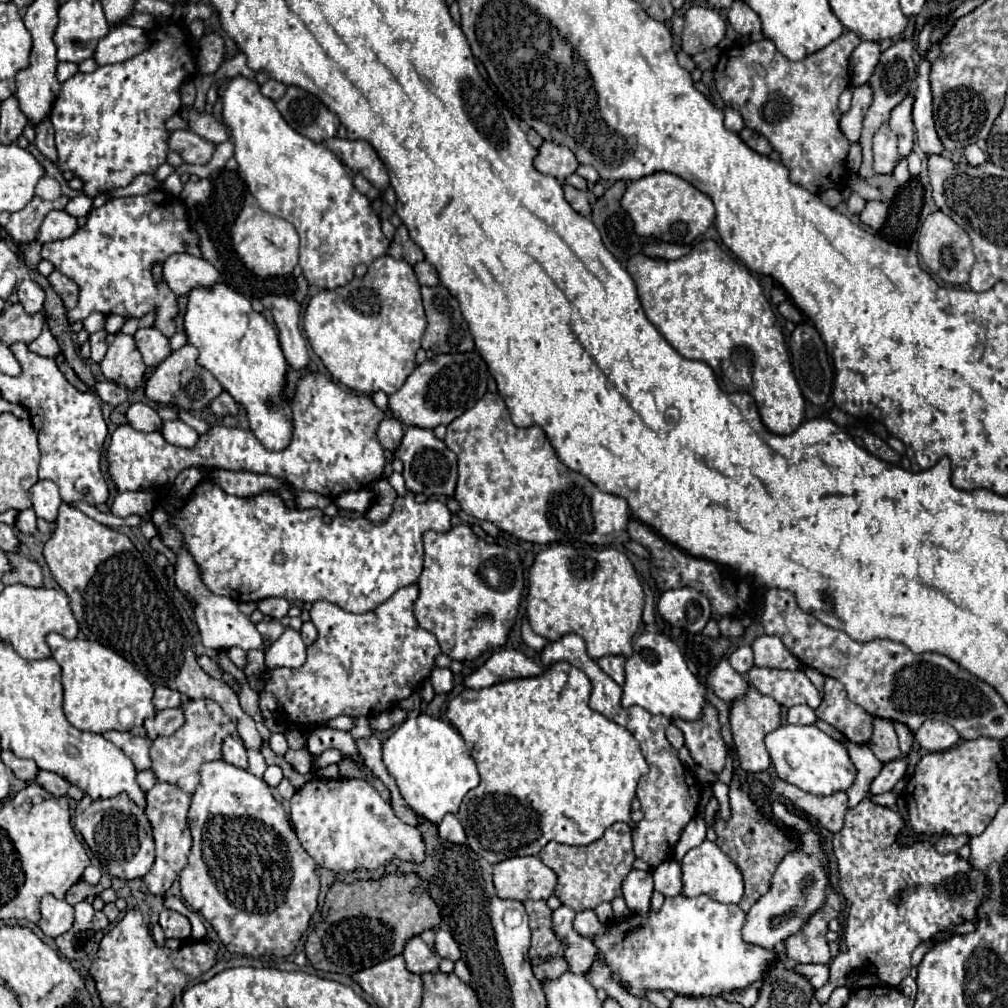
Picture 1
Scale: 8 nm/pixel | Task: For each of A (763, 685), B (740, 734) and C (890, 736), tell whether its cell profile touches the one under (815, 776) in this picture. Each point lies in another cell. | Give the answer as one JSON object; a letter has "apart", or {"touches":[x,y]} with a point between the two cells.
{"A":"apart","B":{"touches":[765,744]},"C":"apart"}

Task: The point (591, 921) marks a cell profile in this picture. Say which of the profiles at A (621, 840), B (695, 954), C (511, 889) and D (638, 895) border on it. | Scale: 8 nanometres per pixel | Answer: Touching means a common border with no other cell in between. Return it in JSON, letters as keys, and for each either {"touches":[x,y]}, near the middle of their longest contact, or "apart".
{"A":{"touches":[585,908]},"B":{"touches":[601,934]},"C":"apart","D":"apart"}

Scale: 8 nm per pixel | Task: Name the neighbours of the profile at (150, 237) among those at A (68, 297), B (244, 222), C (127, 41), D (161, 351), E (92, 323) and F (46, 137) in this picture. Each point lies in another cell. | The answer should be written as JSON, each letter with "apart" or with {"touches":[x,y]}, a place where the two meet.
{"A":{"touches":[74,282]},"B":"apart","C":"apart","D":{"touches":[161,332]},"E":{"touches":[96,311]},"F":"apart"}

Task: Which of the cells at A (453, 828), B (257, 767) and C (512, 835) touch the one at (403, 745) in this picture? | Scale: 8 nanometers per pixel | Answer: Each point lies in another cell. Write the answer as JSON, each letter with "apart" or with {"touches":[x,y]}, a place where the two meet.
{"A":{"touches":[446,814]},"B":"apart","C":{"touches":[470,758]}}

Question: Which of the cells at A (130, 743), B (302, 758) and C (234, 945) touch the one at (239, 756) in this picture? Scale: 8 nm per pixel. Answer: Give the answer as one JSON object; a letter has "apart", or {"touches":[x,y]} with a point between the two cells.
{"A":"apart","B":"apart","C":{"touches":[232,764]}}

